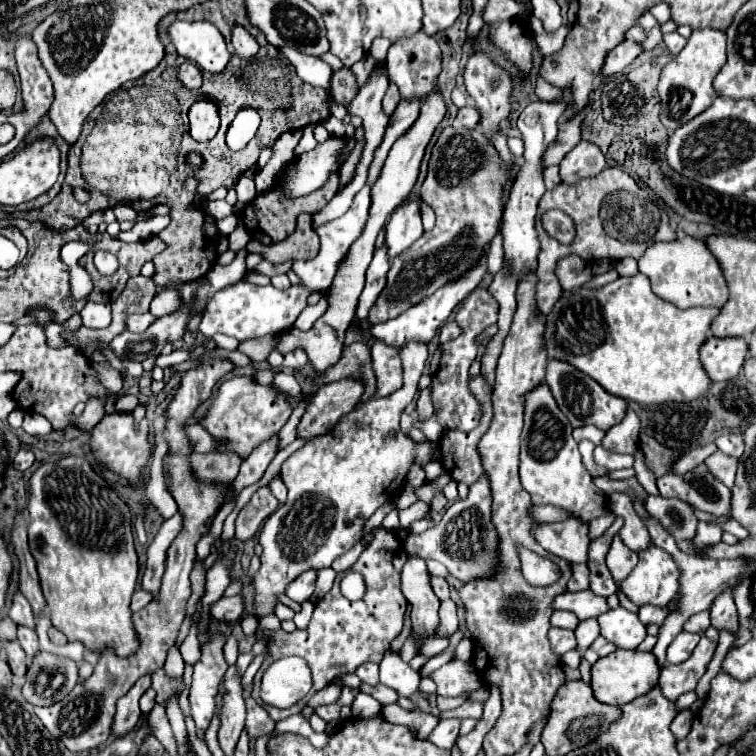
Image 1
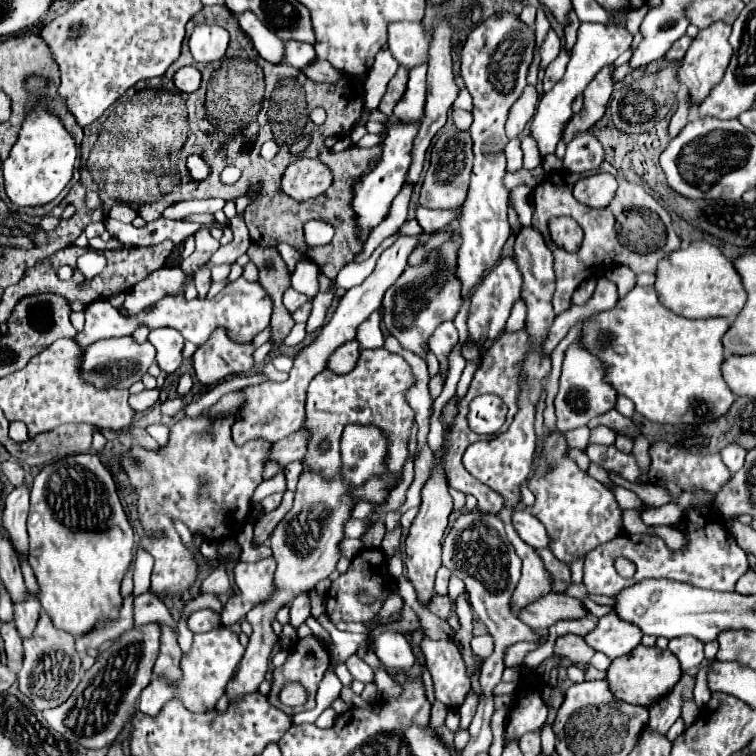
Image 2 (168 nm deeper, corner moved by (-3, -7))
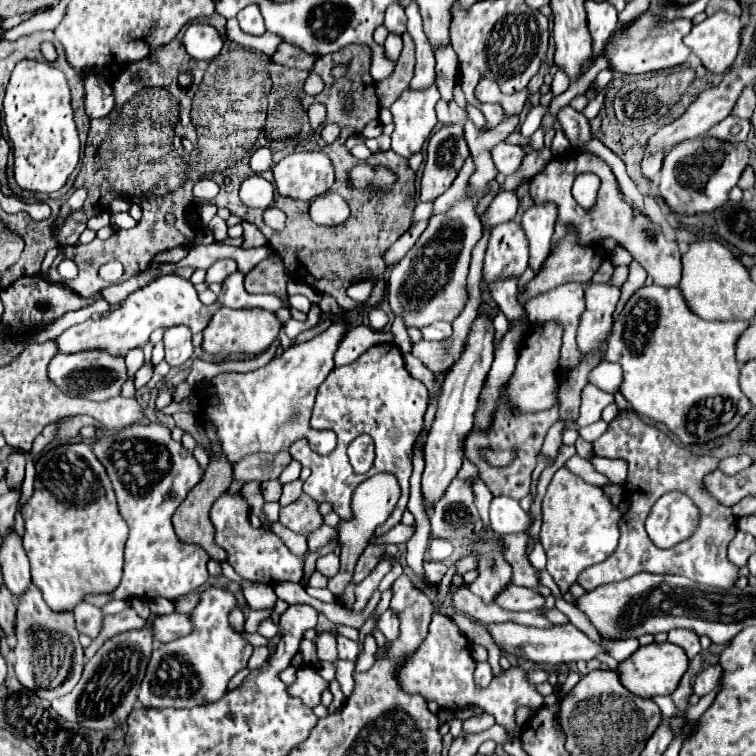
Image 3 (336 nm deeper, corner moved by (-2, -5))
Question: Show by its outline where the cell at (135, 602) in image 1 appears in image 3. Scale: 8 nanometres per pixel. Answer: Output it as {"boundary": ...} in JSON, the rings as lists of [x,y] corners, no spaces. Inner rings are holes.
{"boundary":[[[81,601],[81,603],[73,609],[73,615],[75,615],[77,631],[89,635],[91,639],[95,639],[97,633],[101,631],[101,621],[103,621],[101,609],[97,609],[97,607],[93,607],[93,605]]]}

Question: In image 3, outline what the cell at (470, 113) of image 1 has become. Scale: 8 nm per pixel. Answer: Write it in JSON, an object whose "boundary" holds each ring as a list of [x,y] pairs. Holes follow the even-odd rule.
{"boundary":[[[439,101],[437,103],[437,119],[445,125],[449,123],[461,123],[467,119],[467,113],[453,101],[453,103],[447,103],[447,101]]]}

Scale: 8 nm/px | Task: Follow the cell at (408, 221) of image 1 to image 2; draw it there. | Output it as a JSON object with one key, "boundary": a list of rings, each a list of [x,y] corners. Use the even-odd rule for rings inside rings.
{"boundary":[[[400,235],[394,245],[390,245],[388,249],[382,251],[378,263],[376,263],[376,269],[372,271],[370,277],[366,277],[366,281],[358,287],[352,287],[348,289],[332,319],[320,329],[318,337],[314,343],[310,343],[308,347],[304,347],[296,359],[294,359],[294,367],[290,371],[290,377],[288,381],[284,383],[276,383],[272,385],[272,381],[266,381],[262,385],[256,385],[256,387],[246,387],[244,393],[246,393],[246,403],[240,407],[240,423],[234,423],[232,427],[232,435],[234,435],[234,441],[240,445],[240,443],[246,443],[250,439],[256,439],[256,437],[264,437],[272,443],[276,443],[278,439],[284,439],[288,437],[290,433],[298,431],[298,427],[304,423],[306,419],[306,413],[304,413],[304,403],[306,403],[306,389],[308,389],[308,383],[310,379],[314,379],[314,375],[318,375],[320,371],[326,369],[326,359],[330,357],[330,353],[340,347],[342,343],[346,341],[352,341],[356,337],[356,329],[358,325],[374,311],[382,305],[382,295],[386,293],[386,289],[394,283],[394,279],[398,279],[398,275],[402,275],[402,271],[406,269],[406,261],[408,261],[408,255],[418,247],[420,243],[420,237],[422,235]]]}

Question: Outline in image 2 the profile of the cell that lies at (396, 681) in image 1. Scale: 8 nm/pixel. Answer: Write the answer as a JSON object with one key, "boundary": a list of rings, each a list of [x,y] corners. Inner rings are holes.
{"boundary":[[[384,629],[374,639],[374,653],[382,663],[390,669],[402,669],[408,671],[414,667],[414,653],[410,649],[410,643],[406,637],[394,629]]]}

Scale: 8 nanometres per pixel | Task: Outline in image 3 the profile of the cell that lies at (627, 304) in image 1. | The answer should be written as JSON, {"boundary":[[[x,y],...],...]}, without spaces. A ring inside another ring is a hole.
{"boundary":[[[649,285],[649,287],[641,287],[641,289],[627,301],[623,313],[621,313],[619,319],[615,321],[615,327],[613,327],[611,335],[609,335],[609,349],[607,349],[605,359],[611,361],[611,363],[619,363],[619,365],[621,365],[621,369],[623,369],[621,393],[623,393],[623,397],[629,401],[629,405],[631,405],[639,415],[649,417],[649,419],[653,419],[653,421],[657,421],[657,423],[663,423],[683,445],[691,445],[691,447],[693,447],[693,445],[705,445],[705,443],[709,443],[709,441],[715,441],[715,439],[731,433],[731,431],[743,421],[743,417],[745,417],[745,415],[749,413],[749,409],[751,409],[749,399],[743,395],[743,391],[741,391],[741,387],[739,387],[739,365],[737,365],[737,359],[735,359],[735,343],[737,343],[737,339],[741,337],[741,333],[743,333],[749,325],[751,325],[749,321],[723,321],[723,323],[721,323],[721,321],[705,321],[705,319],[701,319],[699,315],[695,315],[695,313],[689,309],[689,305],[687,305],[687,301],[685,301],[685,297],[683,297],[683,293],[681,293],[679,287],[667,289],[667,287],[659,287],[659,285]]]}

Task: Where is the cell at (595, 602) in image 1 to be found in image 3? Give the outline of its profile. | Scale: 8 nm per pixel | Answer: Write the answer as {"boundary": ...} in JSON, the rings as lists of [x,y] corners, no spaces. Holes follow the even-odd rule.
{"boundary":[[[513,583],[507,585],[501,593],[497,593],[493,601],[509,611],[537,611],[545,603],[545,599],[535,589],[519,587]]]}

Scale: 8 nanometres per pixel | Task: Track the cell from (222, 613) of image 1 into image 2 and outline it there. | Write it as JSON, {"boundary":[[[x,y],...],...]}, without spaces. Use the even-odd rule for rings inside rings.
{"boundary":[[[200,609],[200,611],[194,611],[190,617],[188,617],[188,627],[194,631],[194,633],[204,633],[204,631],[210,631],[214,627],[220,627],[220,613],[212,611],[212,609]]]}

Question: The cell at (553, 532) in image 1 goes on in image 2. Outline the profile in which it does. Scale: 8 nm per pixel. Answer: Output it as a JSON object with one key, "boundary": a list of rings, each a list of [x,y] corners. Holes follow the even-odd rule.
{"boundary":[[[516,511],[514,517],[512,517],[512,523],[514,523],[514,529],[518,531],[520,539],[526,541],[530,547],[534,549],[548,549],[552,539],[550,535],[546,533],[546,527],[530,513],[530,511]]]}

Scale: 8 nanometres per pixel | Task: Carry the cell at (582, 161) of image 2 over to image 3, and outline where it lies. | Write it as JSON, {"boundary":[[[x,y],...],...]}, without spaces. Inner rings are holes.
{"boundary":[[[565,105],[559,109],[557,119],[561,123],[561,129],[565,131],[571,147],[583,145],[591,139],[591,129],[589,129],[589,121],[583,113],[575,111],[571,105]]]}

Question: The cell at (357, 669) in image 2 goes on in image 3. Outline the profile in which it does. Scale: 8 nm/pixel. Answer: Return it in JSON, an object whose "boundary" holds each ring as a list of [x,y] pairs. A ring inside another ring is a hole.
{"boundary":[[[337,635],[337,651],[339,651],[339,659],[357,661],[359,645],[357,645],[357,641],[351,641],[351,639],[343,637],[343,635]]]}

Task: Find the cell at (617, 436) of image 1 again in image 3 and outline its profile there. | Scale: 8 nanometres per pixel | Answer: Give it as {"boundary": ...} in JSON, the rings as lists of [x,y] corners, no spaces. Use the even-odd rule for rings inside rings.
{"boundary":[[[605,359],[589,373],[589,383],[608,393],[615,394],[621,385],[621,367]]]}

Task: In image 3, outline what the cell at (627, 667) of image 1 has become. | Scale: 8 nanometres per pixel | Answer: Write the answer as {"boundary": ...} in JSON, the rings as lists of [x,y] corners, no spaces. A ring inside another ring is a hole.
{"boundary":[[[669,641],[665,643],[651,643],[645,647],[639,647],[627,661],[619,663],[619,675],[621,675],[621,683],[631,691],[637,693],[639,697],[655,697],[655,695],[671,695],[681,677],[685,675],[689,665],[689,659],[685,655],[685,651]]]}

